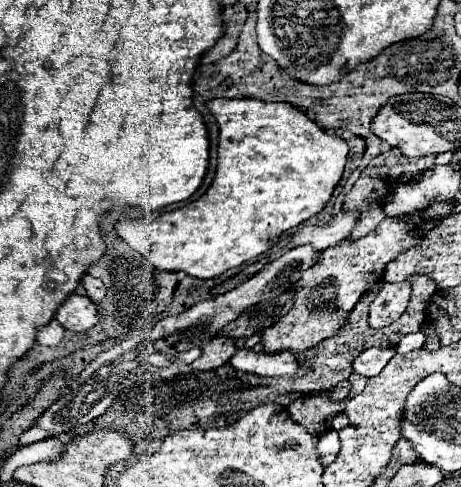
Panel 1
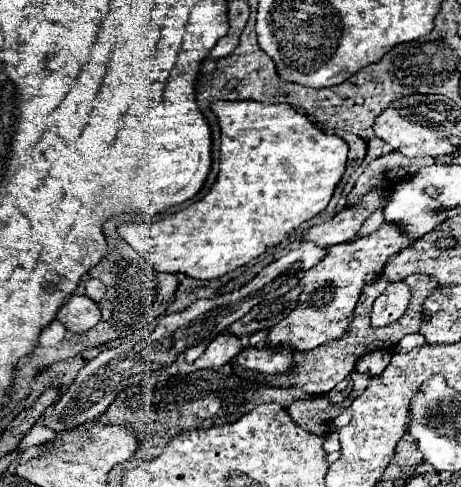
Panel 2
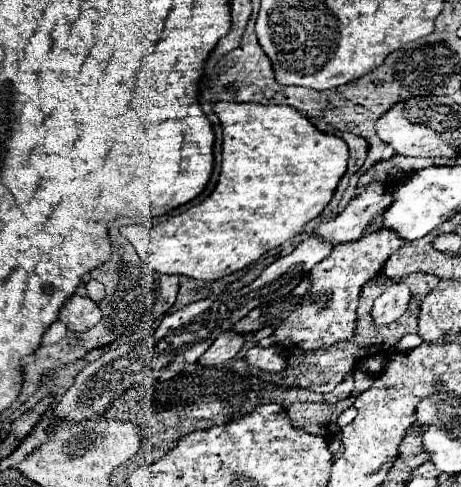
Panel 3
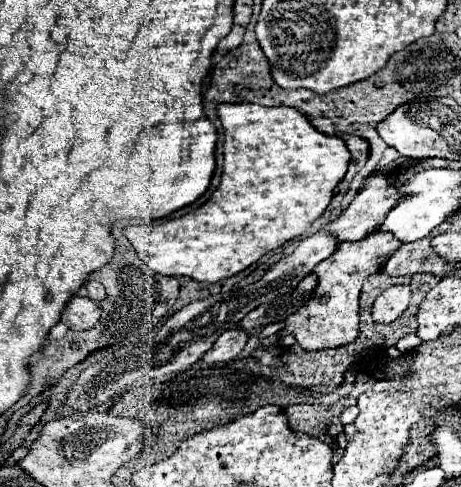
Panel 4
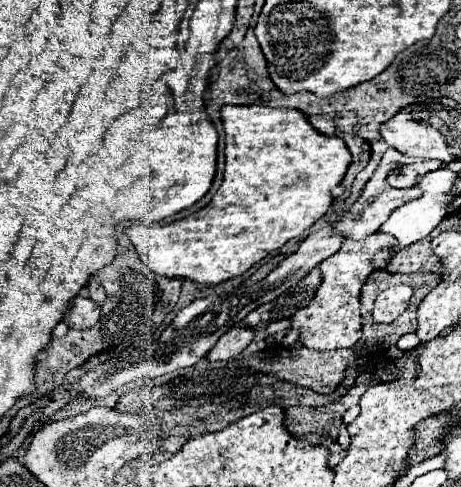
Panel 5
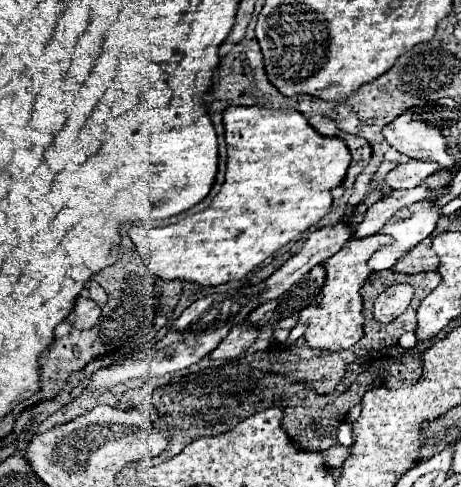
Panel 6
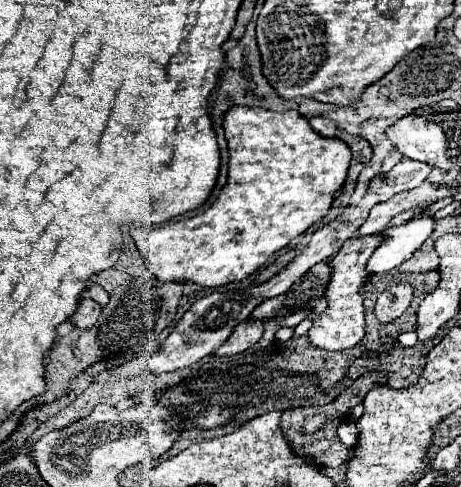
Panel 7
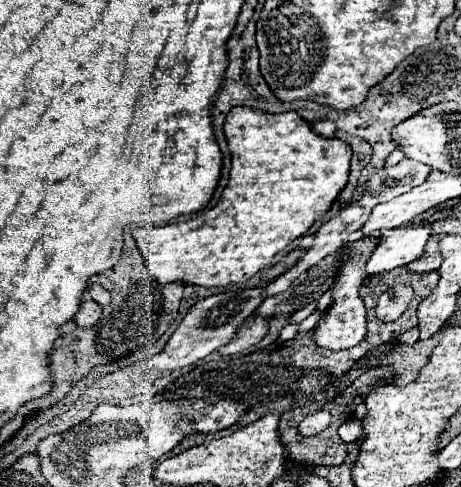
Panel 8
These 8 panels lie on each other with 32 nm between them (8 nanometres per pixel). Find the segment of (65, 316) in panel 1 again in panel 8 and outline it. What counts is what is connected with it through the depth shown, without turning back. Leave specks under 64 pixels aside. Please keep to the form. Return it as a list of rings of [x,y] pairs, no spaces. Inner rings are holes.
[[[86,300],[80,304],[80,310],[76,312],[76,316],[72,318],[80,328],[88,328],[88,326],[94,326],[98,322],[98,312],[102,312],[100,304],[96,304],[94,300]]]

